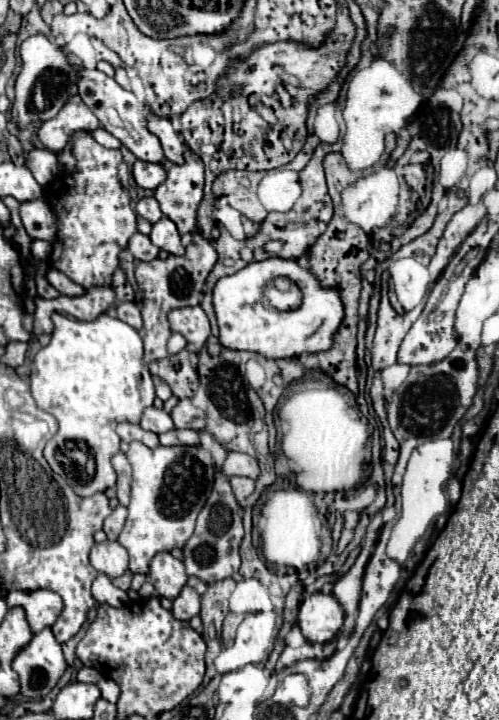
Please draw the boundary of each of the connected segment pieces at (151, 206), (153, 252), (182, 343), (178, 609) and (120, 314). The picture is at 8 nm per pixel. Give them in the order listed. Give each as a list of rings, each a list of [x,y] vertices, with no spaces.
[[[147,196],[147,198],[141,198],[137,204],[135,204],[135,212],[137,216],[149,220],[151,224],[155,224],[163,214],[159,210],[159,202],[153,198],[153,196]]]
[[[135,232],[129,238],[127,250],[135,256],[135,260],[155,260],[159,254],[159,248],[149,240],[149,236],[145,236],[141,232]]]
[[[171,334],[169,342],[167,342],[167,352],[169,352],[169,354],[177,354],[177,352],[181,352],[185,346],[187,346],[187,340],[185,340],[181,334]]]
[[[183,586],[181,594],[173,600],[171,612],[177,620],[191,620],[193,616],[199,614],[199,606],[201,606],[199,594],[191,586]]]
[[[121,302],[115,306],[115,312],[117,312],[117,318],[131,324],[135,330],[139,330],[143,326],[141,322],[141,312],[139,308],[135,306],[135,302]]]

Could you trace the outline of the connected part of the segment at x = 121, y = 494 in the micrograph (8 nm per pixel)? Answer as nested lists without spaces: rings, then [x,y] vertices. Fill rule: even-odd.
[[[117,452],[111,460],[115,472],[117,472],[117,484],[115,484],[115,490],[117,490],[117,500],[127,506],[129,504],[129,486],[131,486],[131,464],[127,460],[127,456],[123,452]]]

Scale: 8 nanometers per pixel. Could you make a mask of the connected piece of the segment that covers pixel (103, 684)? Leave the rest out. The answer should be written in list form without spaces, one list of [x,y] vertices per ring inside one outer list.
[[[101,678],[99,682],[97,682],[97,686],[99,686],[99,690],[101,690],[101,696],[105,698],[105,700],[109,700],[109,702],[117,702],[117,698],[119,698],[119,686],[113,682],[113,680],[107,680],[107,678]]]

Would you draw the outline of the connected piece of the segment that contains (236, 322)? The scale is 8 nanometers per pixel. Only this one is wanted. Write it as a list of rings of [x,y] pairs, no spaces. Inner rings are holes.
[[[267,258],[261,262],[251,262],[239,272],[231,276],[223,276],[215,288],[213,288],[213,308],[219,324],[219,342],[225,348],[231,350],[249,350],[257,352],[265,358],[293,358],[305,352],[323,352],[331,348],[331,340],[335,334],[335,328],[339,328],[343,320],[343,304],[339,300],[339,292],[333,288],[321,288],[319,280],[313,276],[309,268],[299,268],[295,260],[279,260],[279,258]],[[277,276],[285,276],[294,286],[301,288],[303,292],[303,304],[297,310],[277,311],[265,298],[267,284],[274,284]]]

